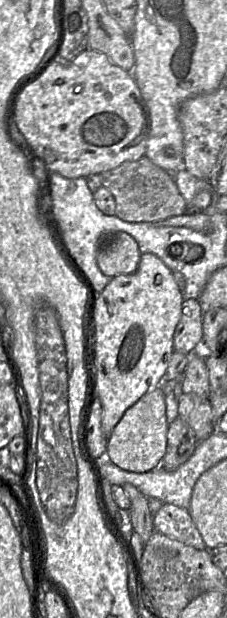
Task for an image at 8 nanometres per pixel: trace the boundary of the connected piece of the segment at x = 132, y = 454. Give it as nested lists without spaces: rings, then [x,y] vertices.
[[[161,387],[147,392],[123,415],[108,438],[107,454],[115,465],[129,472],[144,473],[161,466],[166,454],[168,420]]]

